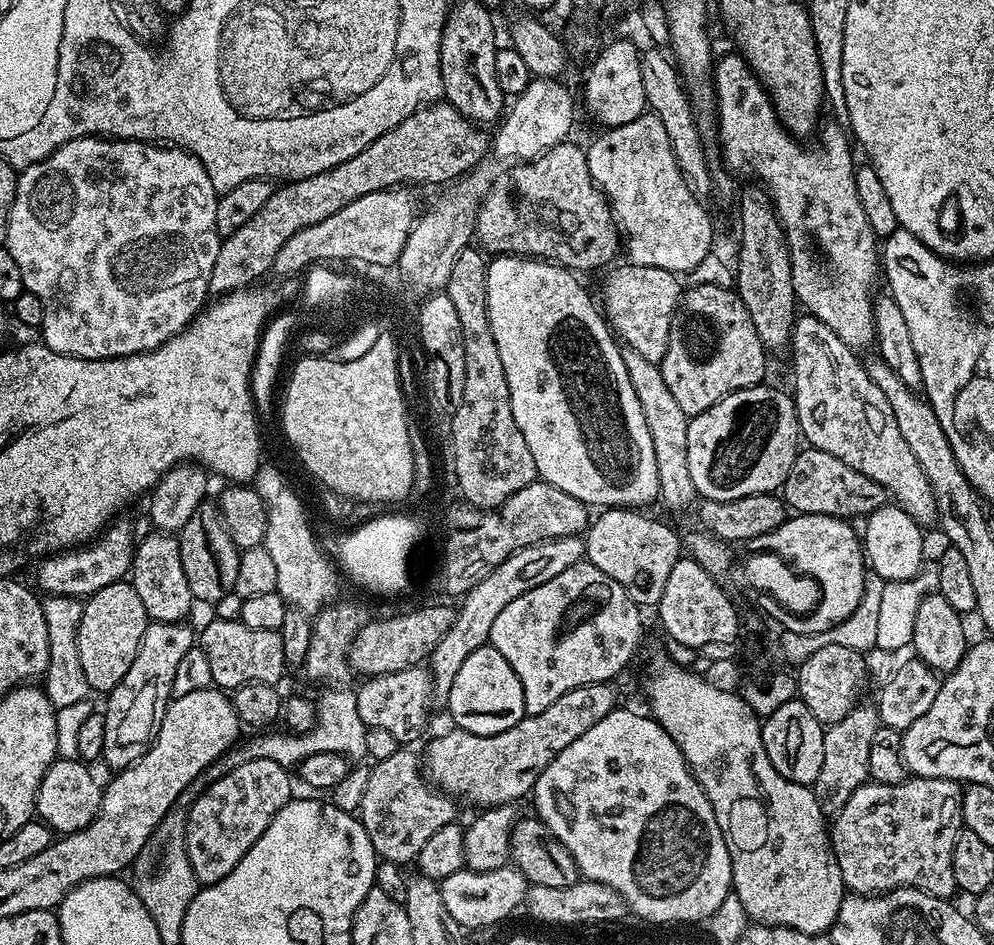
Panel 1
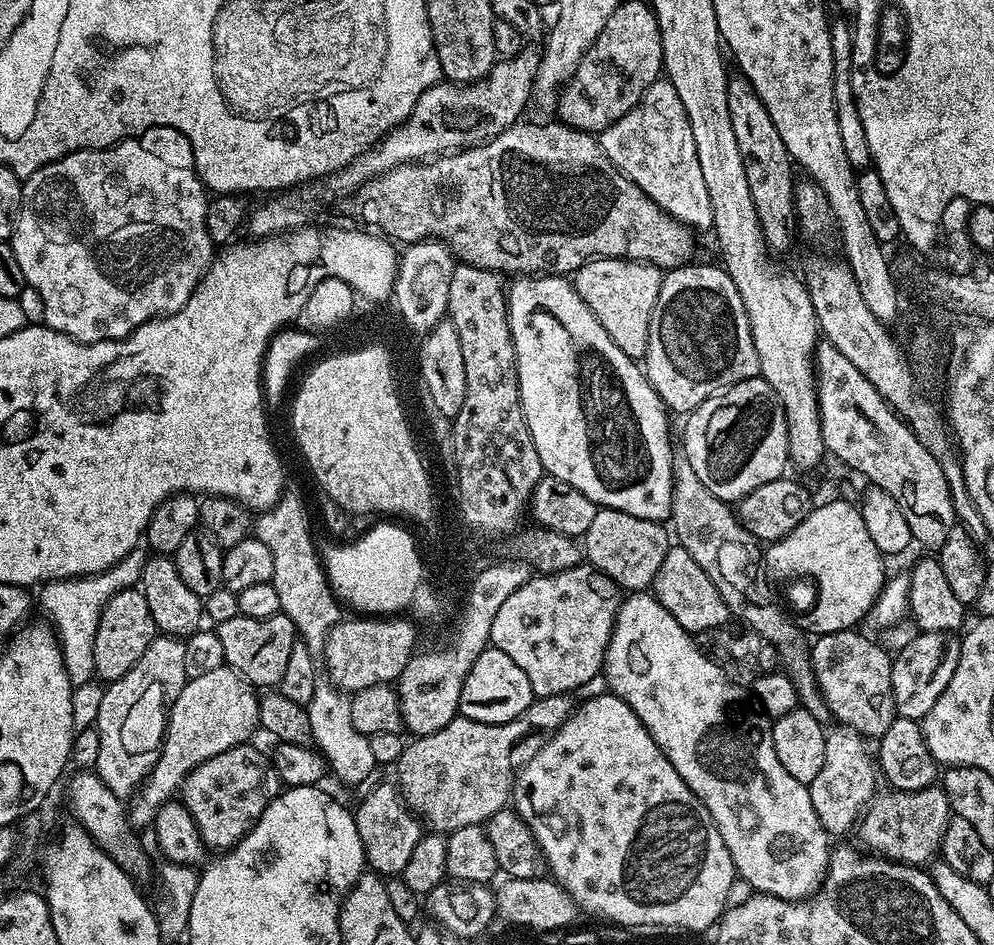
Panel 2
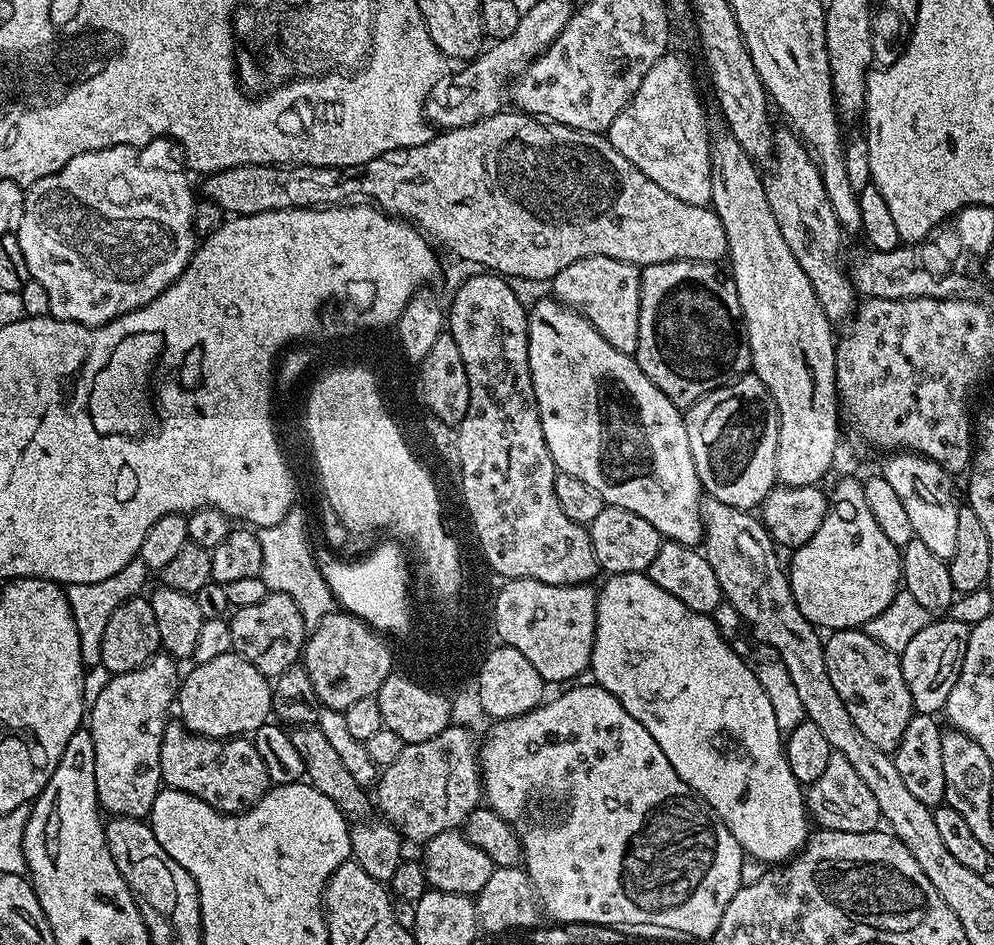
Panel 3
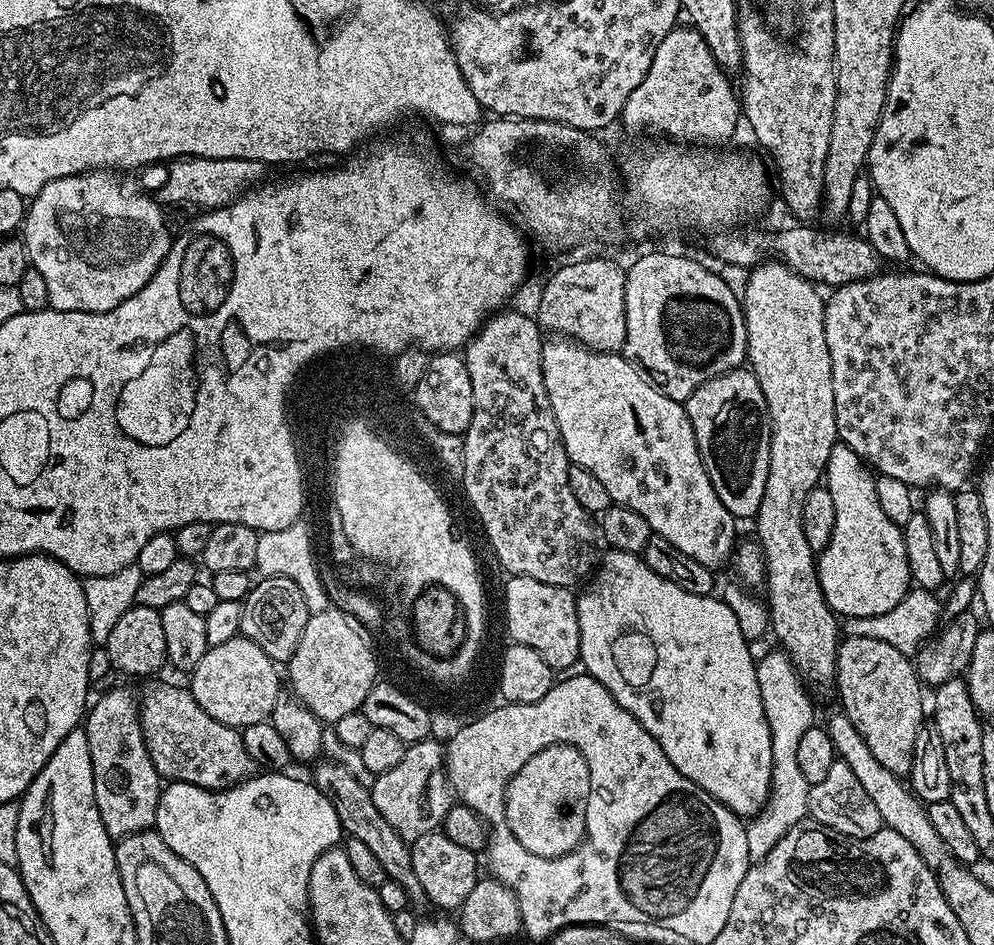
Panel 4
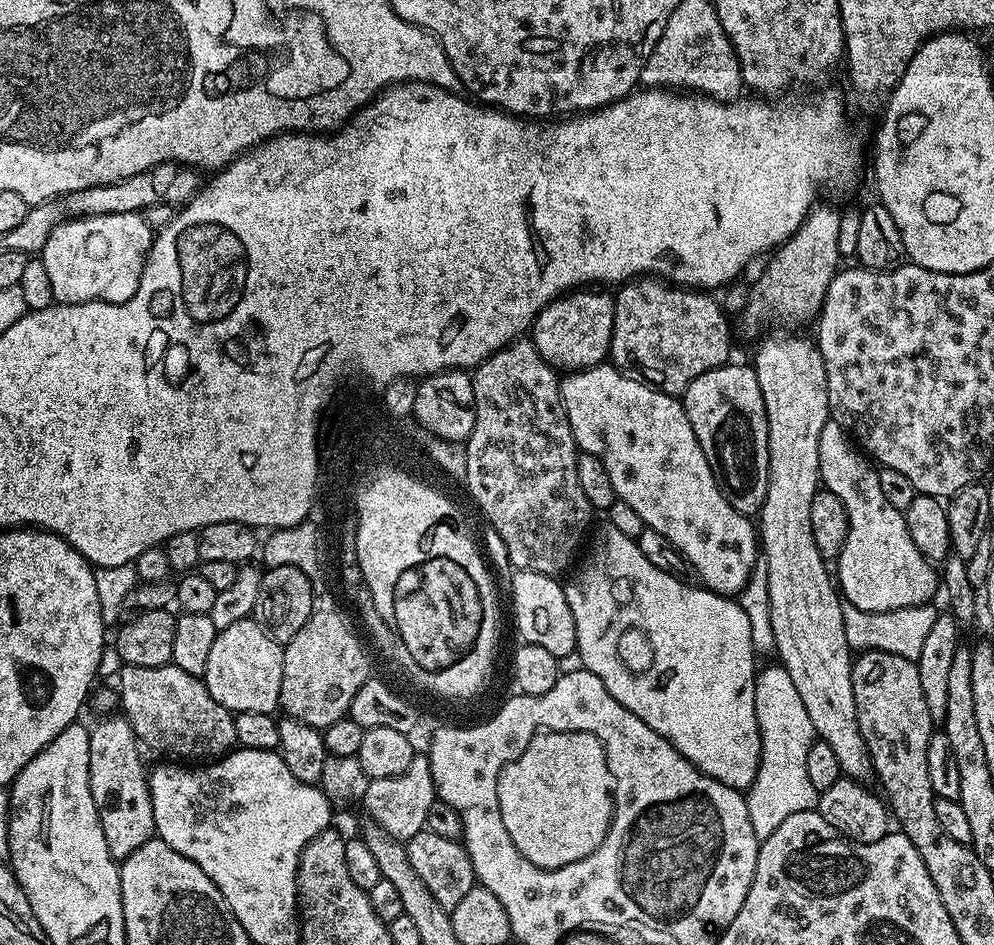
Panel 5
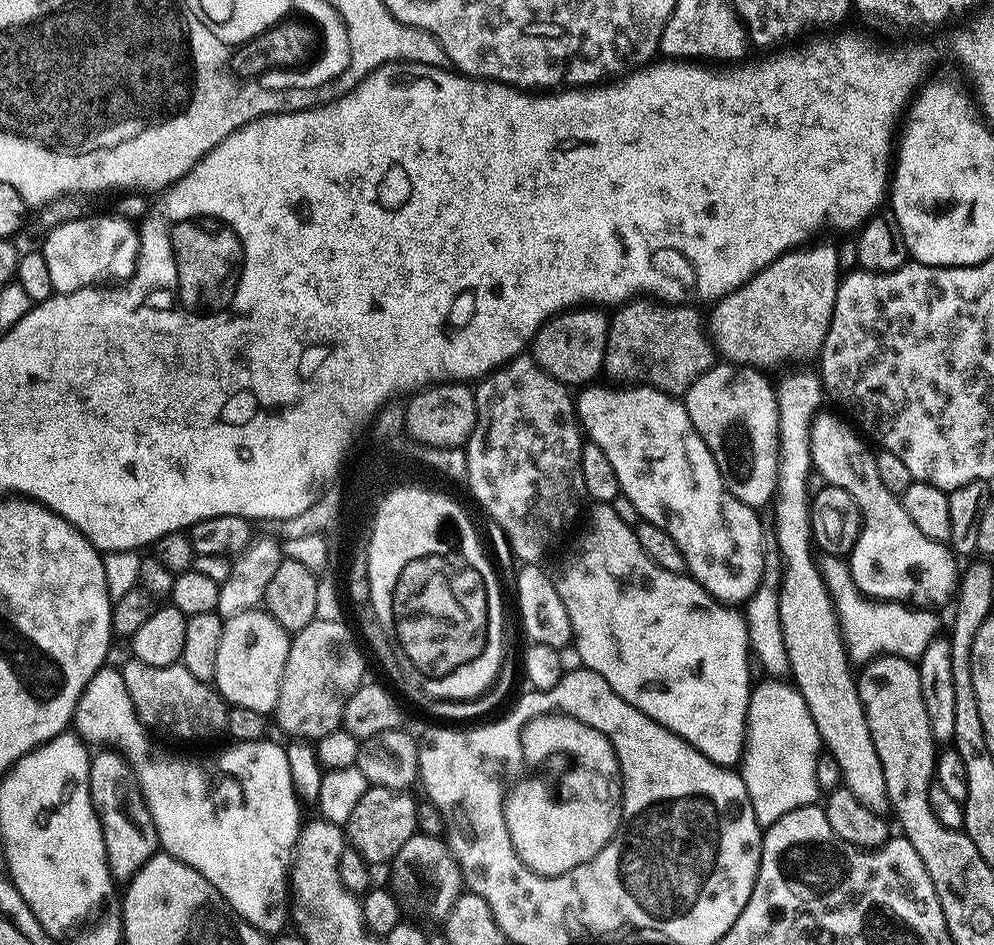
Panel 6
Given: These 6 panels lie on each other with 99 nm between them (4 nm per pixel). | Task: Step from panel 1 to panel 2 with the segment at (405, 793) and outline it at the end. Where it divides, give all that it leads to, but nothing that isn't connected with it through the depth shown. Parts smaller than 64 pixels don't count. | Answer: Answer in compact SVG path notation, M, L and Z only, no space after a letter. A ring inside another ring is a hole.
M379 781L374 790L357 803L353 811L358 838L362 838L362 850L367 867L384 878L401 875L414 846L422 837L422 824L415 812L404 803L399 787L395 783Z

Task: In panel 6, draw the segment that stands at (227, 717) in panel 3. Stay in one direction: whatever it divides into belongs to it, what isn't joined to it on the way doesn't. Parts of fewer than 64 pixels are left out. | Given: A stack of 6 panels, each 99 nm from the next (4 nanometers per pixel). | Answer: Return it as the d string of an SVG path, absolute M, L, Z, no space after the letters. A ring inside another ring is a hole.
M253 607L249 609L247 612L242 612L238 614L234 614L233 617L224 620L224 629L222 630L222 642L218 642L218 662L216 663L216 679L214 681L214 687L217 692L220 693L221 696L224 697L225 701L233 708L245 708L246 710L250 710L250 694L252 694L252 706L256 704L256 706L260 706L260 712L262 712L262 706L266 706L266 700L272 700L274 703L278 702L278 690L280 689L280 680L278 678L278 672L282 672L284 667L286 666L286 654L290 650L290 644L287 640L289 634L281 624L276 623L276 619L272 617L271 613L267 610L261 610L259 607ZM262 660L272 660L272 662L264 662L264 664L272 664L272 666L276 666L276 668L262 668ZM254 664L258 664L258 668L254 668L254 670L258 670L258 676L254 676L254 680L250 680L250 666L254 666Z

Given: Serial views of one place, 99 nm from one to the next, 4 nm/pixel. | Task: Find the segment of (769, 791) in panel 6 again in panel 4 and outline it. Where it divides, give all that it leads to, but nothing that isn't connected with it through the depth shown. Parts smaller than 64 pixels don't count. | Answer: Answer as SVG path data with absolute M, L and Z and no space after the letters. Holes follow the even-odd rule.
M777 650L768 652L756 660L758 694L762 694L764 717L770 726L772 743L772 789L764 809L751 817L746 824L746 850L749 861L766 858L782 837L794 827L803 825L808 816L808 789L806 777L798 766L798 746L806 735L806 730L814 727L812 720L812 700L808 697L805 681L793 664L788 652Z

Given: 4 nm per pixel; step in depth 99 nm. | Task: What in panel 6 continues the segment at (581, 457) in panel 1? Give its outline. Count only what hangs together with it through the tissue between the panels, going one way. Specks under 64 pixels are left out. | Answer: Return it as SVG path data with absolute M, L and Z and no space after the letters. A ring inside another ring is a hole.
M584 386L579 389L580 396L578 392L574 400L578 423L586 433L587 439L591 443L597 444L602 452L610 458L610 462L614 465L614 472L618 474L620 491L630 498L630 501L634 502L639 519L654 522L654 526L662 526L662 530L666 530L670 534L670 538L674 538L674 542L678 542L678 550L682 550L682 558L686 558L687 575L697 580L721 604L725 606L747 605L751 597L758 591L760 581L763 578L763 538L766 528L764 524L760 525L761 513L755 508L746 506L746 502L738 502L738 498L734 498L734 494L728 492L728 487L725 486L722 474L718 470L718 462L714 462L706 442L702 442L698 430L694 430L694 426L690 422L690 414L684 409L683 403L675 395L668 395L651 386L626 388L622 392L614 392L610 388L596 387Z

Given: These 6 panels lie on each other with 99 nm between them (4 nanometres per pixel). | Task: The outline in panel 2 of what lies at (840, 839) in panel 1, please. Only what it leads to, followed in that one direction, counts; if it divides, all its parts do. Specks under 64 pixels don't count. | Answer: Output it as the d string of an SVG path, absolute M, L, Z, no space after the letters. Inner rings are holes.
M933 786L913 792L885 791L873 796L858 821L859 847L897 864L931 865L940 856L942 834L946 834L948 821L954 815L943 787Z

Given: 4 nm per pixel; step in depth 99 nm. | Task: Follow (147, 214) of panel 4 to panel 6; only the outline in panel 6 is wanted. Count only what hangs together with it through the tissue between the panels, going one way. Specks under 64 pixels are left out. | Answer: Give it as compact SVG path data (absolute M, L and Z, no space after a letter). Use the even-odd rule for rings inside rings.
M88 216L67 220L47 233L42 251L50 269L53 293L74 292L101 283L100 280L120 260L120 252L135 253L138 232L120 216Z

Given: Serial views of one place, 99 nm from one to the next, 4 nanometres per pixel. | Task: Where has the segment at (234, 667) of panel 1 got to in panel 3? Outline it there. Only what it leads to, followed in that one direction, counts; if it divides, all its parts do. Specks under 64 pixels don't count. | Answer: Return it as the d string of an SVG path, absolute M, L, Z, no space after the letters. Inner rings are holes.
M269 591L268 597L254 606L242 606L228 620L231 651L246 658L264 676L275 678L290 670L301 659L306 639L306 627L294 598Z

